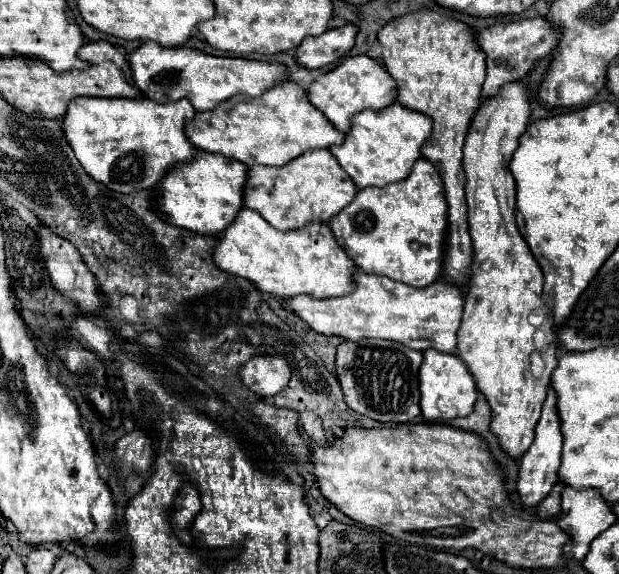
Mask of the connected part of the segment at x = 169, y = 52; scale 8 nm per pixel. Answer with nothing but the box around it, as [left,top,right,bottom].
[129,43,287,111]

